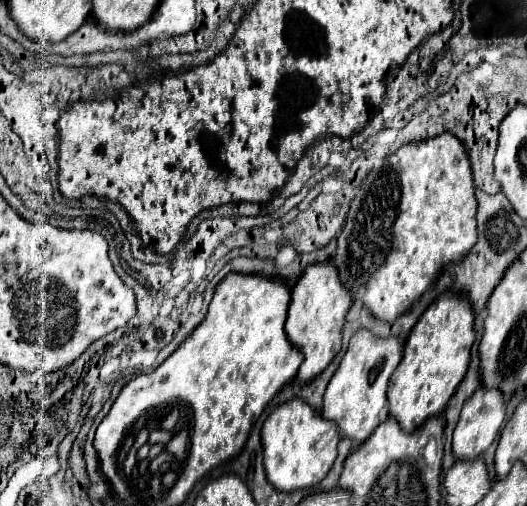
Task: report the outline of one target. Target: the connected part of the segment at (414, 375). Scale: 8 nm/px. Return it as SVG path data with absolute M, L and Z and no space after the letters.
M445 291L427 307L411 329L403 361L389 381L389 413L399 421L403 431L415 431L415 427L419 427L427 417L443 413L447 401L467 373L471 345L475 341L473 323L475 311L471 311L471 303Z

